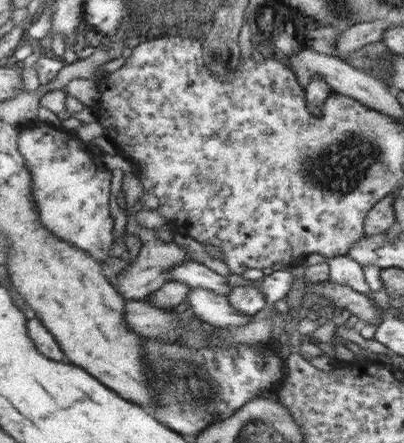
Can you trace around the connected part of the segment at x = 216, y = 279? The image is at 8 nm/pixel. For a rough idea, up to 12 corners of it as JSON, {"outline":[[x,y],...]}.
{"outline":[[193,260],[171,268],[170,281],[228,297],[227,277]]}

